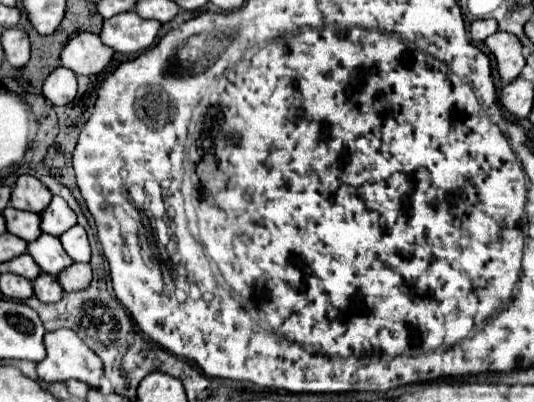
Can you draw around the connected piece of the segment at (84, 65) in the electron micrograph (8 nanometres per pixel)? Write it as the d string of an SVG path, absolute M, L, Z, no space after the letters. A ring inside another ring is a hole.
M80 32L62 50L62 66L74 70L76 74L100 74L112 60L114 48L106 48L98 34Z

